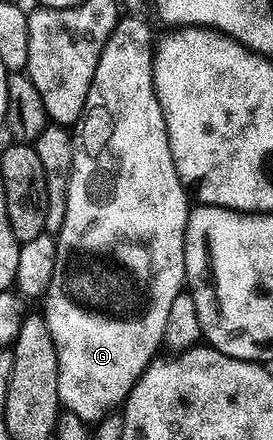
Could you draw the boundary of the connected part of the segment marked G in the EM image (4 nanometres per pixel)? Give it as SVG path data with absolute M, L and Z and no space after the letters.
M124 16L117 22L114 32L106 40L106 48L102 48L102 56L98 60L98 68L94 68L94 80L90 80L90 92L86 96L84 116L76 123L72 134L74 144L74 160L68 176L68 195L66 196L66 220L62 220L62 228L56 239L56 263L54 276L50 280L48 293L42 299L42 313L50 328L50 336L54 340L54 348L58 356L58 396L64 410L74 412L82 421L95 424L107 414L123 407L134 384L142 376L142 372L161 353L164 346L166 320L176 297L185 289L184 276L184 245L186 244L186 224L190 209L190 194L184 182L174 168L174 160L170 156L170 140L166 132L166 120L162 116L162 108L158 104L158 96L154 92L154 76L152 75L152 55L154 53L154 37L152 30L140 16Z

